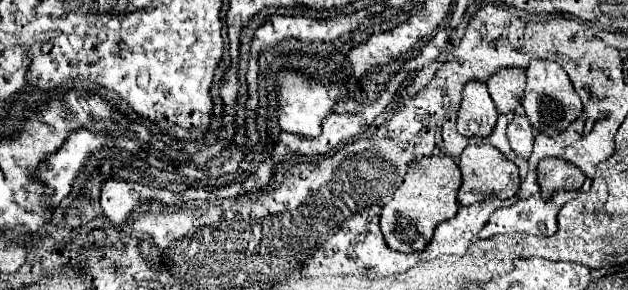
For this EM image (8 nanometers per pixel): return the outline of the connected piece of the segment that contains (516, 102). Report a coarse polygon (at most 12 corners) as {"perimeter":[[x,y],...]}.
{"perimeter":[[516,66],[486,80],[498,114],[522,102],[526,72]]}

